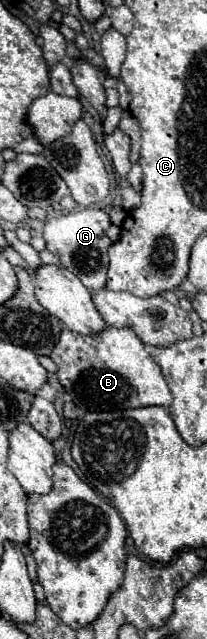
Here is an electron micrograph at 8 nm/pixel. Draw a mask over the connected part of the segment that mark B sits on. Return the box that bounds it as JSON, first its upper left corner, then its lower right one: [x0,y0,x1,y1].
[50,328,172,412]

